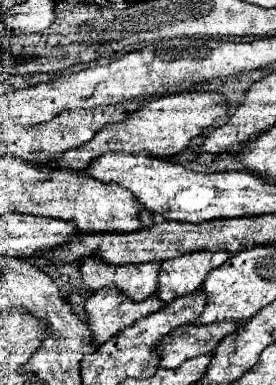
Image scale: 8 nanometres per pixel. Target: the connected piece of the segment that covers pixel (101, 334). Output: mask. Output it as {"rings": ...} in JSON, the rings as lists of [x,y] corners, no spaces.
{"rings":[[[104,288],[86,300],[84,312],[88,316],[88,328],[92,332],[92,344],[108,342],[116,332],[132,326],[136,320],[154,314],[162,308],[162,302],[152,296],[146,302],[132,302],[116,288]]]}

